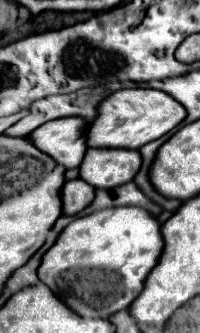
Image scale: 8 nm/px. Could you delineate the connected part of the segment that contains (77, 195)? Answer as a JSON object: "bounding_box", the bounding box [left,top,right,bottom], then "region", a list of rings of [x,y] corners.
{"bounding_box":[63,180,95,216],"region":[[[69,180],[63,186],[63,214],[73,216],[87,208],[95,198],[95,186],[87,184],[85,180]]]}

